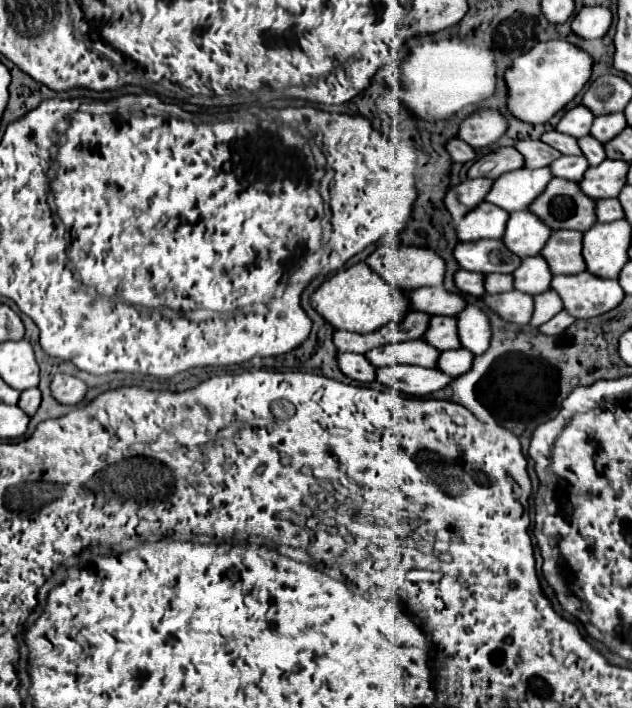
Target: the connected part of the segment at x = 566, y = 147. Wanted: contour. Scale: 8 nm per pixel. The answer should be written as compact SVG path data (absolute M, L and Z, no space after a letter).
M551 130L551 132L545 132L541 136L541 140L549 146L553 146L557 152L565 154L565 156L577 156L581 154L579 146L577 146L577 140L573 136L567 136L567 134L561 134L557 130Z

